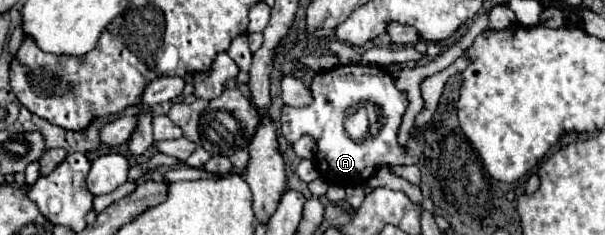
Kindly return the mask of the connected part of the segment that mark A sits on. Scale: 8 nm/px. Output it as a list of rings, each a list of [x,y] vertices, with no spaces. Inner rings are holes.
[[[348,64],[348,66],[336,66],[336,68],[332,68],[332,70],[328,70],[328,72],[316,72],[314,74],[314,78],[312,78],[312,84],[310,84],[310,92],[312,92],[312,104],[308,104],[308,106],[302,106],[302,108],[295,108],[291,106],[283,106],[282,115],[281,115],[281,133],[288,140],[290,144],[293,144],[304,134],[308,134],[308,136],[312,136],[314,140],[316,140],[316,144],[318,144],[318,150],[316,150],[316,164],[318,164],[318,170],[320,170],[320,176],[328,182],[328,184],[338,184],[338,186],[356,186],[356,184],[360,184],[360,182],[366,182],[380,166],[384,166],[384,164],[416,164],[418,162],[418,158],[420,158],[420,154],[422,154],[422,138],[412,138],[410,140],[410,144],[408,144],[408,150],[404,150],[404,148],[400,148],[398,146],[398,128],[400,128],[400,124],[402,124],[402,116],[404,116],[404,112],[406,112],[406,108],[408,108],[408,98],[406,98],[406,92],[402,92],[402,90],[398,90],[396,86],[394,86],[394,82],[392,82],[392,74],[390,72],[386,72],[386,70],[382,70],[382,68],[370,68],[370,66],[362,66],[362,64]],[[356,104],[360,104],[360,106],[364,106],[366,110],[368,110],[368,118],[370,118],[370,130],[368,130],[368,136],[364,138],[364,140],[358,140],[358,142],[354,142],[348,134],[346,134],[346,130],[344,130],[344,118],[346,118],[346,114],[348,114],[348,108],[350,106],[356,106]]]

